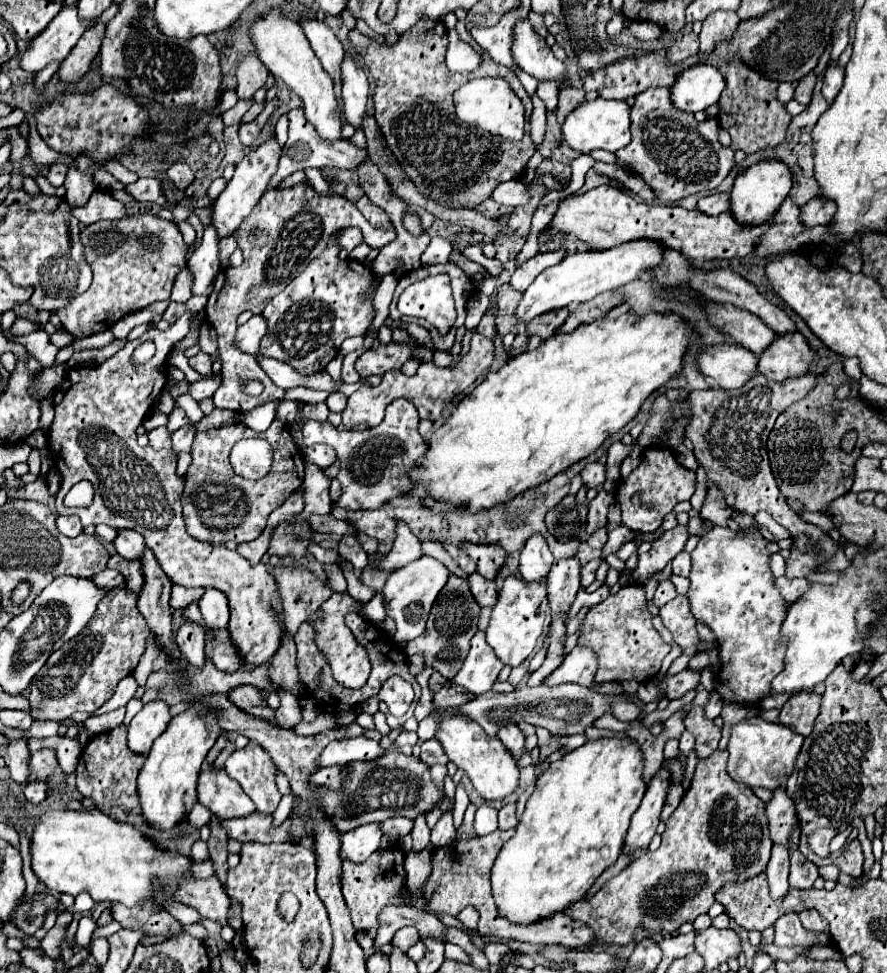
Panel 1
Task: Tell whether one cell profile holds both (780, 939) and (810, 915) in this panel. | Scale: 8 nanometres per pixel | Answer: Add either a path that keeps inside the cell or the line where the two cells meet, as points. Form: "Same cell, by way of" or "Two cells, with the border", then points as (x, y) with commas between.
Two cells, with the border (798, 914), (800, 921), (802, 922), (802, 925), (807, 930), (813, 932), (828, 933)

